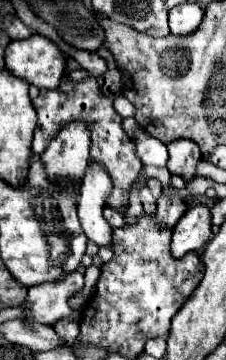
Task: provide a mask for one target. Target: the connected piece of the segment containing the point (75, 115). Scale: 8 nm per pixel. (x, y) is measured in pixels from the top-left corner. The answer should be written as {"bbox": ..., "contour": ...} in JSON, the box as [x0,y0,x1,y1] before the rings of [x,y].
{"bbox":[33,74,141,214],"contour":[[[67,74],[61,78],[61,84],[57,90],[41,90],[39,96],[33,100],[33,106],[37,110],[39,122],[33,138],[33,152],[43,154],[47,144],[57,136],[57,132],[69,124],[69,122],[87,122],[91,132],[91,162],[97,162],[105,168],[105,172],[111,176],[113,190],[105,202],[105,206],[113,208],[119,214],[125,214],[129,208],[129,188],[137,180],[141,170],[141,160],[135,154],[135,140],[125,134],[123,130],[123,118],[115,112],[113,102],[99,92],[99,84],[93,76],[87,76],[81,82],[73,82]]]}

